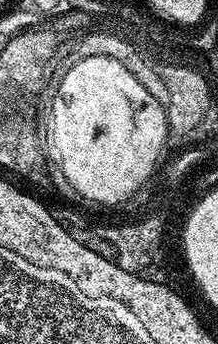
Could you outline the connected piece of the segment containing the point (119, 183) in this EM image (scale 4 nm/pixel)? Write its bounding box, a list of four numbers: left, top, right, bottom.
[47,57,169,206]

